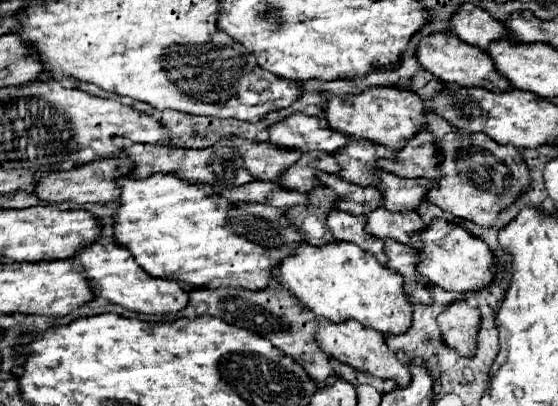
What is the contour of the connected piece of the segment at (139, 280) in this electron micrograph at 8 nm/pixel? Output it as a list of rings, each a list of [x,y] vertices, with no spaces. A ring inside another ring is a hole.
[[[90,243],[82,251],[74,253],[72,259],[84,267],[86,279],[96,297],[104,297],[110,303],[116,303],[124,309],[146,313],[146,315],[162,315],[162,313],[180,311],[180,307],[184,307],[184,303],[188,301],[186,291],[178,283],[168,281],[168,279],[156,279],[144,273],[144,269],[134,261],[132,253],[120,245]]]

